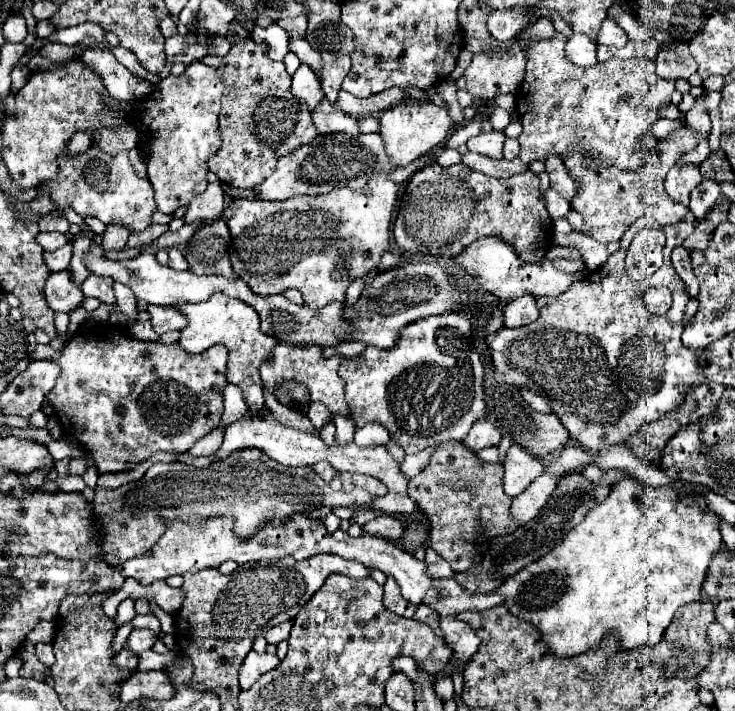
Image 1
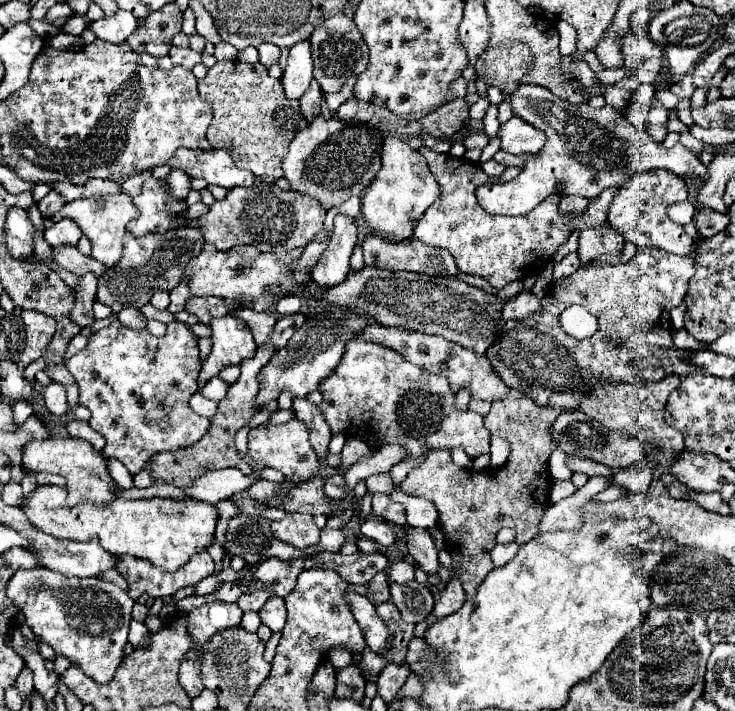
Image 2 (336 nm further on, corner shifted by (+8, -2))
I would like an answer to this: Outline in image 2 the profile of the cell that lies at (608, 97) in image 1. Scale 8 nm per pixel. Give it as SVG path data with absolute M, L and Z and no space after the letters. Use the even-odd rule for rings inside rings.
M520 88L512 92L510 106L514 116L542 130L548 140L540 152L532 154L532 160L524 164L522 174L518 174L512 182L484 184L476 190L478 204L488 214L526 214L548 194L596 198L610 186L624 186L638 172L652 172L658 168L672 170L678 176L706 178L706 166L688 148L676 144L666 150L662 144L656 144L650 134L636 130L628 122L626 114L620 114L610 106L596 110L588 104L572 106L556 96L520 96Z

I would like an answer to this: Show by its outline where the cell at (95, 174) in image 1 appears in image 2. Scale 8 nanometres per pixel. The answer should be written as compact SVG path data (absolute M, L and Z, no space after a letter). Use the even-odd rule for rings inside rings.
M150 178L144 182L140 196L132 198L140 216L128 224L128 232L134 236L144 236L148 232L166 232L180 226L188 226L186 218L180 218L188 210L184 200L170 196L166 182Z

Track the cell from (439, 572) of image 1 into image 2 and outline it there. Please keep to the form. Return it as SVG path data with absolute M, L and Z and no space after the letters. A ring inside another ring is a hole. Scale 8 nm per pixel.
M394 562L388 570L388 576L392 578L392 582L398 582L398 584L404 584L404 582L410 582L414 578L414 566L408 564L408 562Z

